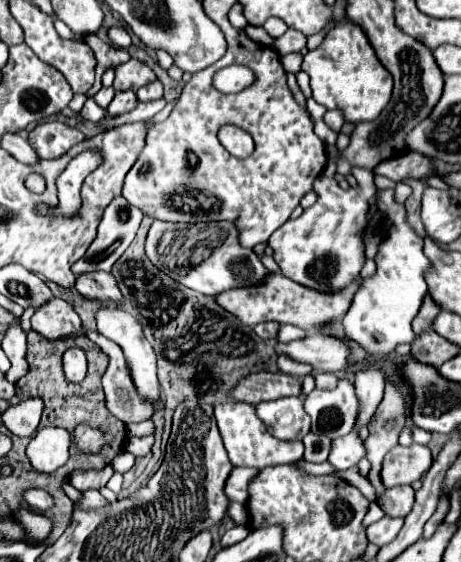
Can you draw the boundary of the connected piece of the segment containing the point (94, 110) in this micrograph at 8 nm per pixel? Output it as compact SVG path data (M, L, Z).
M87 99L87 103L85 103L83 109L81 109L81 117L87 119L87 121L97 123L97 121L101 121L103 117L107 117L107 111L105 111L103 107L99 107L99 105L95 103L95 99Z

